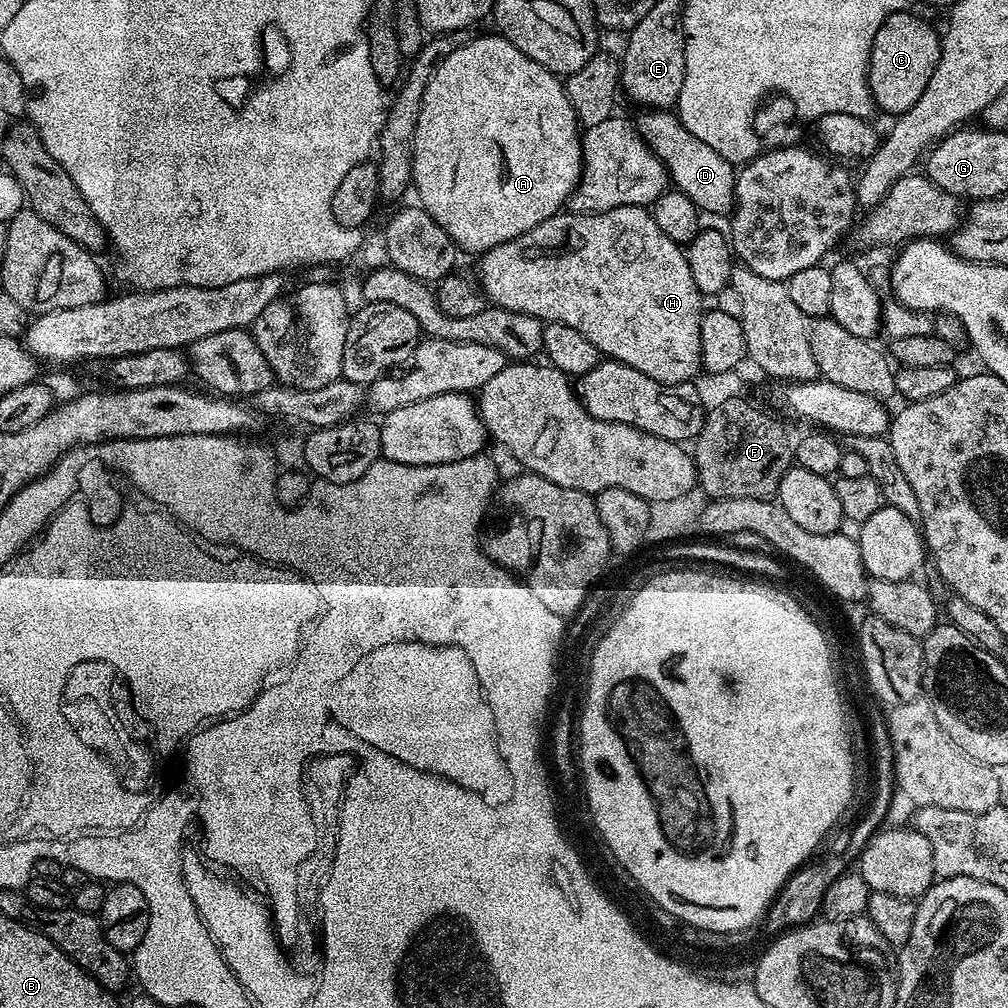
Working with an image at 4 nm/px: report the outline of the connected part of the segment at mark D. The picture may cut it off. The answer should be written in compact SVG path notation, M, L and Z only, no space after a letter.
M644 110L641 116L634 120L634 127L639 132L640 137L644 139L645 144L651 148L652 153L664 163L664 170L668 173L668 179L679 191L686 194L696 203L696 207L701 213L708 214L713 212L714 215L720 216L723 212L726 214L733 211L736 202L736 178L737 169L718 150L713 150L711 146L706 146L702 136L696 135L691 127L687 128L672 110Z

